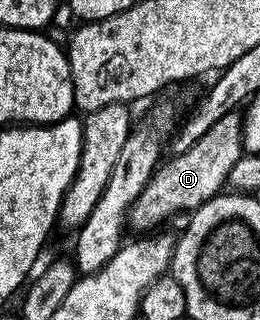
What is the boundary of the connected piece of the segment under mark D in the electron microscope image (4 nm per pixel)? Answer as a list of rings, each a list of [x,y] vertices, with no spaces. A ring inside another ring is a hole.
[[[233,112],[222,116],[206,132],[206,136],[198,139],[194,148],[186,148],[186,152],[172,154],[169,162],[165,161],[156,167],[152,178],[142,188],[142,192],[128,210],[127,225],[136,232],[152,232],[159,222],[172,218],[175,214],[197,210],[203,202],[209,202],[225,189],[230,168],[238,164],[244,148],[244,119],[239,113]]]

